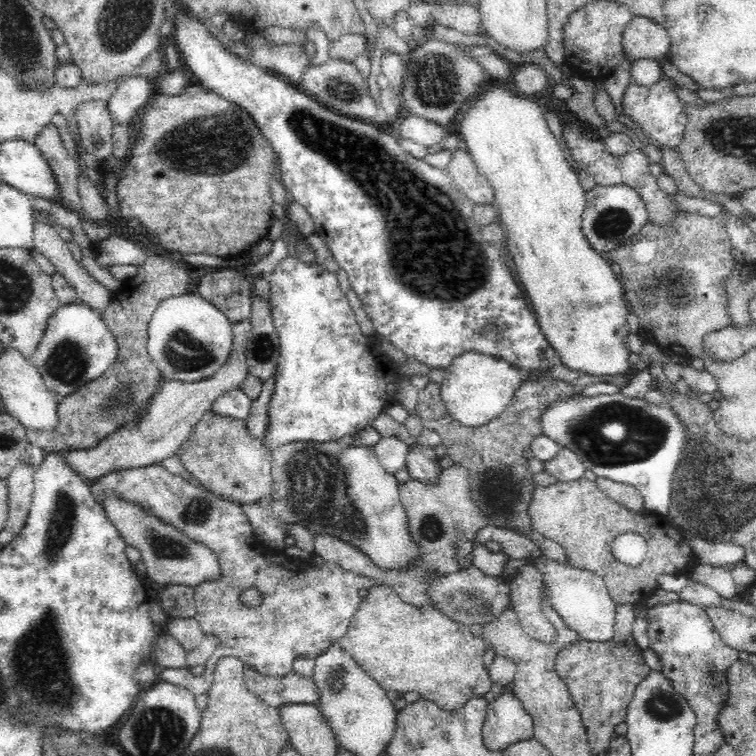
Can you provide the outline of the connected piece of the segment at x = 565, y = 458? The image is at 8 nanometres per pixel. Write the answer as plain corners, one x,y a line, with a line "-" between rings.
562,448
558,454
544,464
544,472
554,478
554,482
576,482
586,476
586,466
574,450

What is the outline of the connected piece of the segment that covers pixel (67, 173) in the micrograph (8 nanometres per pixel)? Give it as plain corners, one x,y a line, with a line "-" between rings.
50,122
44,130
40,130
38,140
32,144
42,152
42,156
54,170
54,178
60,184
58,188
60,188
62,200
64,200
62,206
68,212
76,212
80,216
84,206
80,202
80,190
78,190
78,162
66,150
62,136
58,134
58,128

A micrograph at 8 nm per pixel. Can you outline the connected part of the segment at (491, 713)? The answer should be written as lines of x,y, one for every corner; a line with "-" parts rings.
498,696
488,704
482,738
488,752
506,752
516,742
534,738
534,720
516,696

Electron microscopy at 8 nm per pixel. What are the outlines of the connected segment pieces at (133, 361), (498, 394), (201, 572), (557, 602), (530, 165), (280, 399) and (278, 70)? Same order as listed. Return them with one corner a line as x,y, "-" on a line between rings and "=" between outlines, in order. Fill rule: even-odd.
150,256
144,266
140,266
140,274
124,284
124,288
114,296
114,302
102,312
106,326
114,334
120,354
114,364
106,370
106,374
98,376
94,382
88,382
80,390
70,396
60,398
58,402
58,426
52,432
26,430
28,440
42,448
46,454
62,452
68,454
72,450
90,450
98,446
104,438
122,430
122,426
136,424
142,414
150,408
150,402
158,390
166,384
160,368
150,358
148,340
150,340
150,320
158,308
158,304
172,296
190,294
190,272
174,260
166,260
162,256
=
466,352
446,368
446,378
442,382
442,400
446,404
448,414
456,422
468,428
484,426
498,418
502,410
506,410
506,406
510,406
516,390
528,376
530,374
526,370
512,366
502,358
486,356
480,352
=
104,496
104,512
120,532
124,542
142,552
142,560
148,568
148,576
154,580
156,588
162,586
198,588
202,584
212,584
212,580
220,578
220,562
208,546
192,542
186,534
182,534
174,526
168,526
166,522
160,522
152,514
146,514
142,506
134,502
126,502
118,496
=
544,554
534,558
534,566
542,574
542,596
550,600
552,610
564,620
570,630
580,636
580,640
608,642
614,636
614,618
618,604
614,604
614,600
610,598
608,586
600,576
590,570
578,570
566,564
558,564
=
494,84
468,108
464,108
456,132
464,138
478,172
488,178
496,192
494,208
498,212
498,224
506,234
504,248
512,254
518,270
516,280
536,312
544,340
570,370
580,370
594,376
624,374
632,368
628,364
628,358
632,356
628,350
628,338
632,336
632,330
628,328
630,304
624,300
624,288
616,268
602,260
602,256
590,248
586,236
582,234
582,216
586,210
588,192
580,188
580,174
566,160
560,140
544,120
542,106
526,96
518,96
514,90
=
288,256
284,260
280,260
274,268
274,272
268,276
268,284
270,284
270,308
272,308
272,318
274,318
274,328
278,332
278,338
280,338
280,360
278,360
278,368
276,368
276,374
274,374
274,394
270,396
270,422
268,422
268,428
266,428
266,434
262,436
262,442
268,450
276,450
278,446
284,446
288,442
338,442
340,438
344,436
356,436
360,434
362,430
370,428
374,418
378,418
380,414
386,412
386,408
390,406
390,402
394,400
394,390
392,386
376,386
380,380
384,380
384,376
390,372
394,372
394,364
382,354
382,350
378,346
368,346
370,344
370,336
362,332
362,326
358,322
358,314
352,310
350,306
350,300
346,296
346,292
340,288
340,282
338,282
338,276
328,272
326,268
322,268
316,260
312,264
308,262
302,262
298,256
=
252,32
246,34
244,42
256,50
256,58
254,58
256,66
262,66
264,70
282,76
294,88
302,90
302,78
304,78
304,70
308,68
310,56
302,52
300,44
274,46
262,34
252,34

